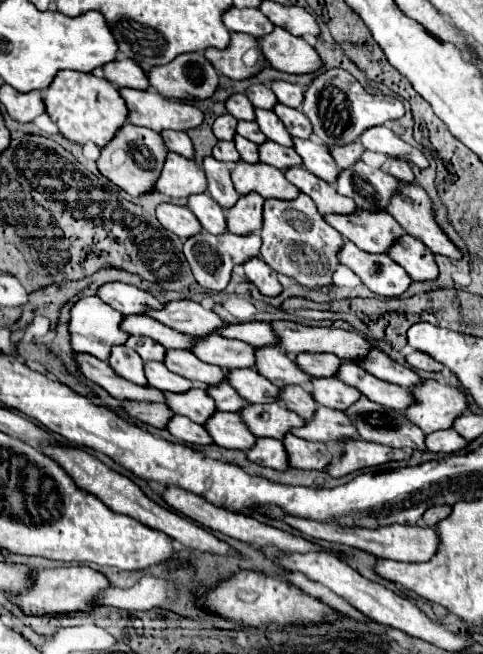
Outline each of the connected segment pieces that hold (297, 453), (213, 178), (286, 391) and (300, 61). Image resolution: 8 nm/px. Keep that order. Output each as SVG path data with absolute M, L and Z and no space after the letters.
M294 434L284 436L282 440L290 468L304 468L304 470L324 470L336 456L340 456L340 448L332 442L308 442L296 438Z
M206 156L202 162L202 170L208 180L208 194L222 206L230 208L238 200L238 192L230 180L230 164L220 164L216 158Z
M290 384L290 386L280 388L280 400L276 400L276 402L284 404L284 408L288 408L292 412L298 412L298 416L304 420L310 420L316 406L318 406L316 400L312 398L312 394L298 384Z
M274 28L264 40L258 40L264 58L272 68L290 74L316 72L322 62L318 52L302 38L292 36L284 28Z

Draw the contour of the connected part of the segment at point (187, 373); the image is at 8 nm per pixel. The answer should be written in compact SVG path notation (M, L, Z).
M166 350L164 356L164 364L174 372L180 374L188 380L194 382L202 382L202 384L218 384L222 380L226 380L226 372L220 366L202 362L200 358L196 358L192 352L184 352L184 350Z

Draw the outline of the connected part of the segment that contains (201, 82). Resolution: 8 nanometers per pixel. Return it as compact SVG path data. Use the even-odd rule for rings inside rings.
M200 52L176 56L172 64L148 70L150 86L166 98L204 100L210 98L218 86L218 72Z

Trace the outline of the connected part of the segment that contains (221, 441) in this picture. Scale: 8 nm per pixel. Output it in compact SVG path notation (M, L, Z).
M216 412L216 416L212 416L212 420L208 420L204 428L212 436L214 444L222 448L248 450L256 442L256 436L248 432L236 412Z

